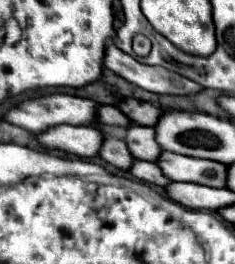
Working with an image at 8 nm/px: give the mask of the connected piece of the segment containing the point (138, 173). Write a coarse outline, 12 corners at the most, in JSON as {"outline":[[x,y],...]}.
{"outline":[[132,161],[128,173],[138,181],[164,187],[170,183],[158,165]]}

